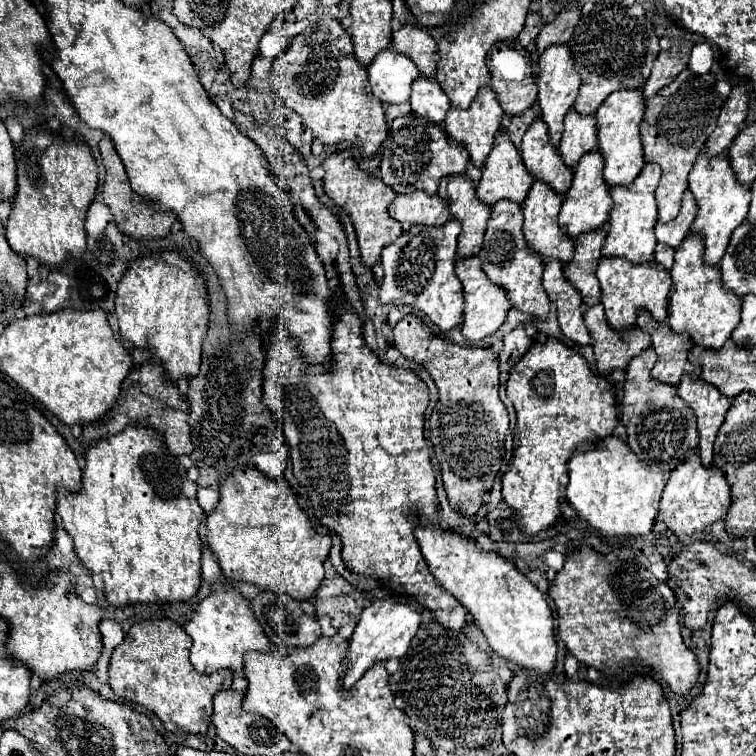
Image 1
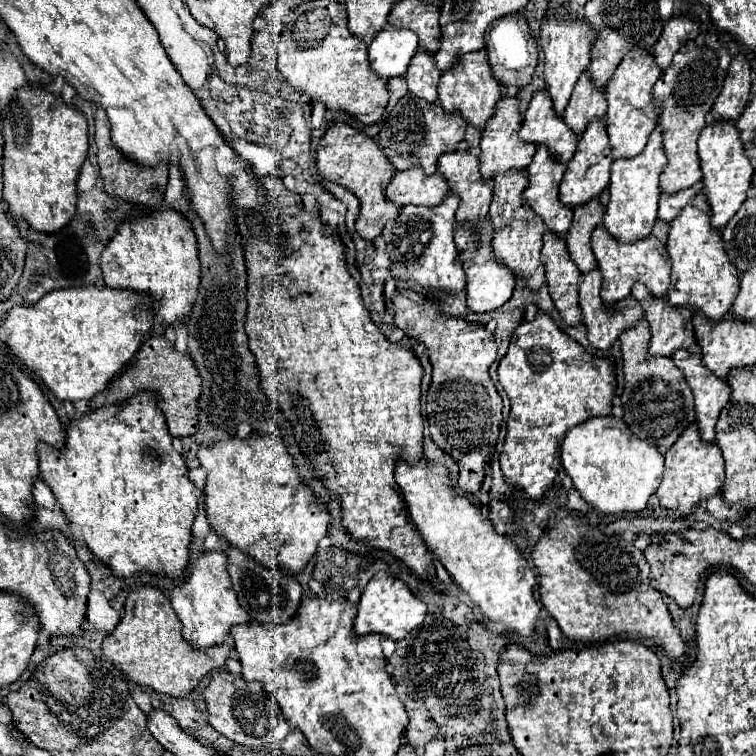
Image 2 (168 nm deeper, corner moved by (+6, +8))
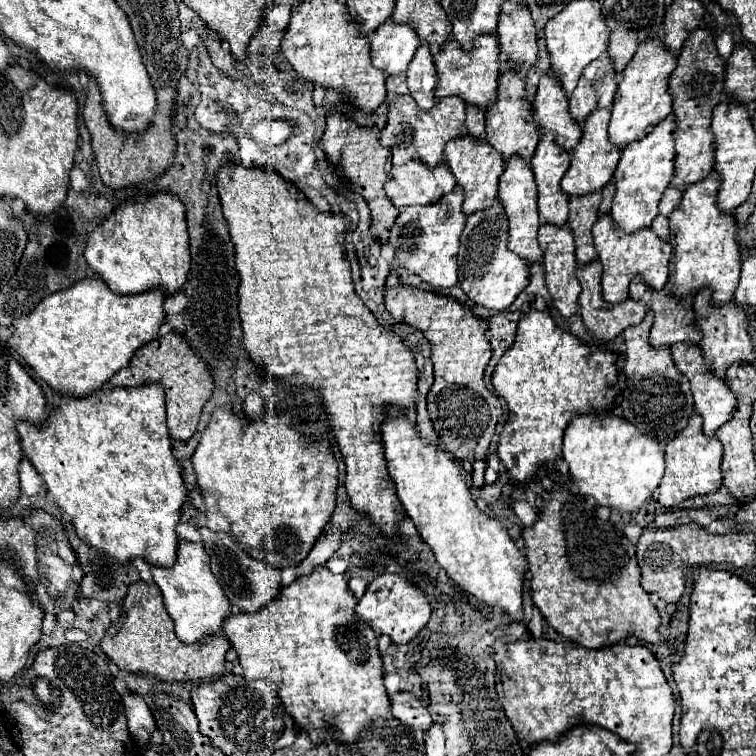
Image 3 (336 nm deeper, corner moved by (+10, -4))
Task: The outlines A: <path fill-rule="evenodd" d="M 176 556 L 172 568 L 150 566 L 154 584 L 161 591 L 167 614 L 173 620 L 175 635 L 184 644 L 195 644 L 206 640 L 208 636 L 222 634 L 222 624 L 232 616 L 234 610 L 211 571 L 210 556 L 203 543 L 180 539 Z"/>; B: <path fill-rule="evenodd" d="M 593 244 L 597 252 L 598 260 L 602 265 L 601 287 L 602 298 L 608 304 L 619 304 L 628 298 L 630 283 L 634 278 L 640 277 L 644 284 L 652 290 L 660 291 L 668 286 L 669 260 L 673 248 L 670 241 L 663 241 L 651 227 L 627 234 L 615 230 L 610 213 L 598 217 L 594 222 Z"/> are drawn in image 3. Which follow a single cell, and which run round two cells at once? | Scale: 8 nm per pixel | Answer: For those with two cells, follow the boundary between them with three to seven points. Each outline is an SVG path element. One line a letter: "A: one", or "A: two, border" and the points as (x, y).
A: one
B: one

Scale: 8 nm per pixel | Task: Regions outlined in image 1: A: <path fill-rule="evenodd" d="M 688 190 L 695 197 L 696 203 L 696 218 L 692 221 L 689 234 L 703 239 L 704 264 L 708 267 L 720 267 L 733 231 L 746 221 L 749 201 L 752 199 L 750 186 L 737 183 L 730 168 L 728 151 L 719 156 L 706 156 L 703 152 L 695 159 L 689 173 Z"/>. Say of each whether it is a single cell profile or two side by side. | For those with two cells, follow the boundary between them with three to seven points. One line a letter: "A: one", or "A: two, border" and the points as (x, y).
A: one

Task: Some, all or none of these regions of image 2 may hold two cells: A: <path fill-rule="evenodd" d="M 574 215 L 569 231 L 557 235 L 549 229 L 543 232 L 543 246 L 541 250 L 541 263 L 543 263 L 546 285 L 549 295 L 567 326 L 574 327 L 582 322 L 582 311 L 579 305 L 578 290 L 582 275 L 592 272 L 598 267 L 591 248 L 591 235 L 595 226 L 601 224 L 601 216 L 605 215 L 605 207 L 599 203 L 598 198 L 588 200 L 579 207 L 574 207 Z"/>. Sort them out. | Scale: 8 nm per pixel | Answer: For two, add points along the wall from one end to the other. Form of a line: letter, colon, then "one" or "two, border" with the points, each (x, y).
A: two, border (563, 234), (568, 254), (582, 274)

